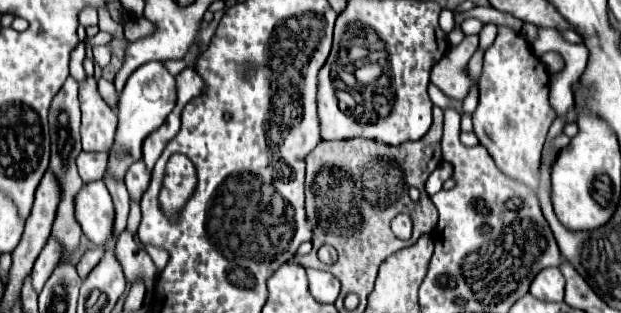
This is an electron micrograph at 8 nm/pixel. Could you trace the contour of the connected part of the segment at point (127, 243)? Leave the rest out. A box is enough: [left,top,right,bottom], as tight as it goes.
[115,229,157,297]

